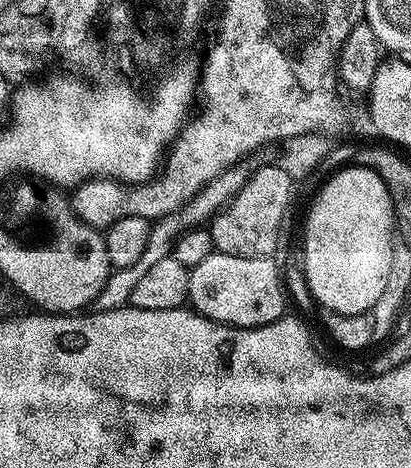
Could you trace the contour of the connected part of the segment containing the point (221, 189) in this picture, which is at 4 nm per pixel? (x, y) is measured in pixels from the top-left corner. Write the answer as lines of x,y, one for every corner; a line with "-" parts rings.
239,163
234,168
224,171
212,183
205,185
184,207
180,207
168,215
157,218
150,226
148,244
144,246
144,252
141,253
140,259
136,259
136,263
132,263
132,267
114,269
111,272
108,283
104,283
104,291
100,291
100,295
98,296
96,302
97,308
101,311
112,311
113,309
121,309
123,305
130,304
130,296
133,289
136,288
136,282
156,262
173,254
174,244
178,236
182,233
187,233
190,229
205,226
207,223
213,221
216,214
240,191
240,187
244,187
244,183
251,175
251,170
249,168
245,169
246,167
245,164

